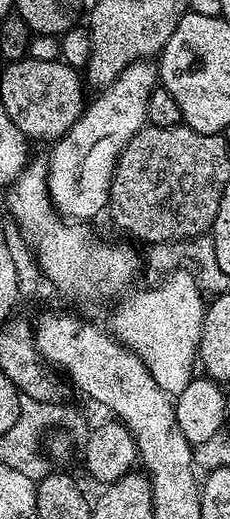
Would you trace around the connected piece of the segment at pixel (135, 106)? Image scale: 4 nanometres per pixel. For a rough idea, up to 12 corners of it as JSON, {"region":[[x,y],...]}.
{"region":[[135,61],[50,146],[56,212],[108,208],[121,151],[160,84]]}

